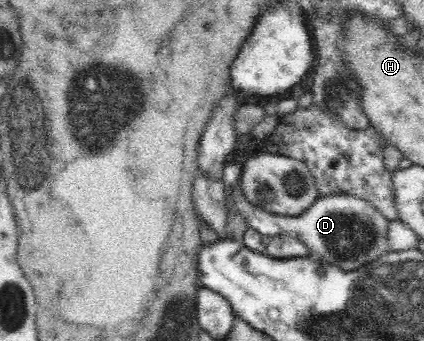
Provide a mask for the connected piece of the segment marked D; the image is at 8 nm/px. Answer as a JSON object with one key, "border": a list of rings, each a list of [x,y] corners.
{"border":[[[240,184],[232,188],[234,201],[238,213],[245,216],[246,224],[260,234],[271,237],[288,234],[310,249],[310,255],[327,260],[344,271],[352,271],[362,264],[370,264],[380,258],[386,251],[390,251],[387,230],[390,220],[376,211],[368,200],[348,194],[332,194],[320,197],[300,216],[291,217],[270,213],[258,206],[253,206],[243,194]]]}

